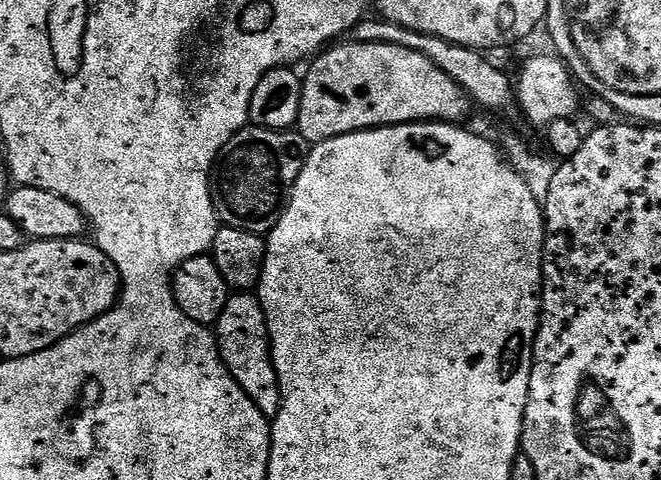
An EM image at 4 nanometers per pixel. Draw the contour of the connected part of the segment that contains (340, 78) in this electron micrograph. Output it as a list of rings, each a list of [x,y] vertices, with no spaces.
[[[340,42],[321,51],[311,64],[312,69],[308,73],[305,71],[302,76],[304,89],[298,131],[302,139],[312,146],[335,136],[366,132],[369,128],[387,128],[393,124],[443,122],[459,125],[468,116],[470,97],[467,92],[440,70],[430,58],[412,49],[390,44]]]

